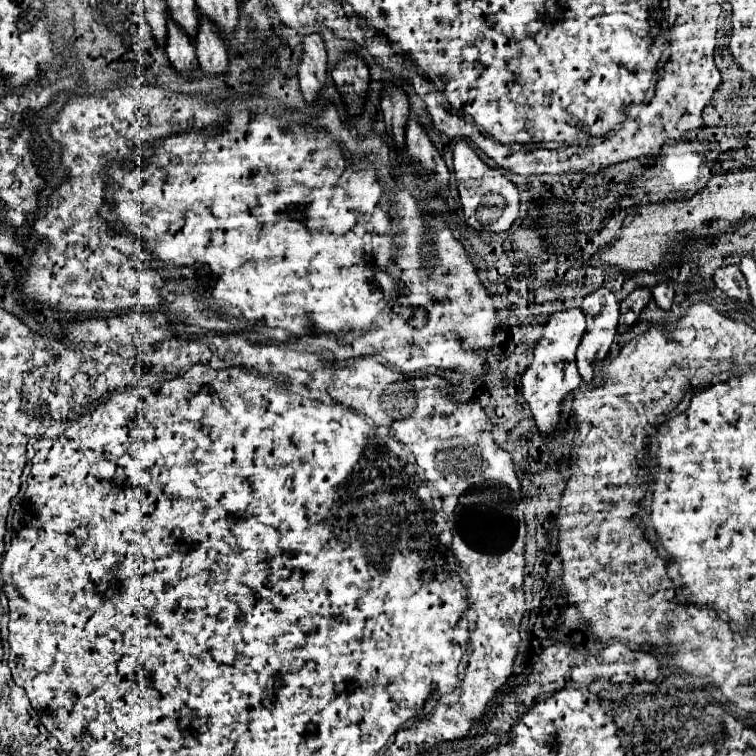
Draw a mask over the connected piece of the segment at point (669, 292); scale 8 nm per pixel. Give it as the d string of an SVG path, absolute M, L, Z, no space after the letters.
M663 281L663 283L655 285L655 287L651 289L651 293L653 293L653 301L655 301L661 309L669 309L669 307L671 307L671 303L673 303L673 283Z

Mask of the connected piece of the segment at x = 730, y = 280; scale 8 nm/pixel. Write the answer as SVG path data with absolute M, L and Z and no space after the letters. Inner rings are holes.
M727 265L727 267L719 267L713 275L713 283L725 291L729 297L739 299L739 301L749 301L749 293L747 293L747 285L745 285L745 277L741 277L741 271L737 269L737 265Z

